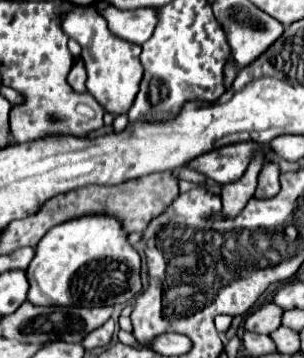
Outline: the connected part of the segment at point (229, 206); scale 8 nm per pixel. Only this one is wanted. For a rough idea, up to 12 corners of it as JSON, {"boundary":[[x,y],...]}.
{"boundary":[[255,152],[239,181],[221,187],[221,217],[239,215],[254,196],[264,154]]}

